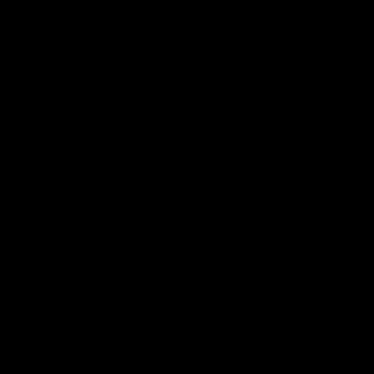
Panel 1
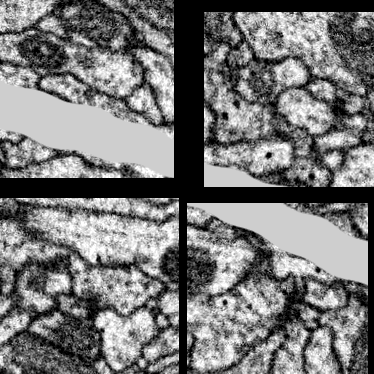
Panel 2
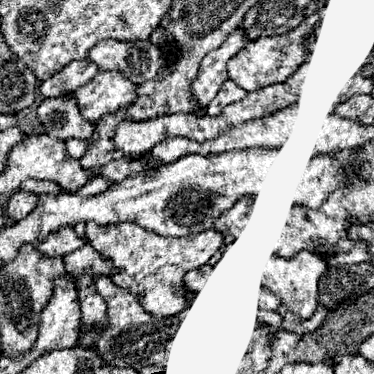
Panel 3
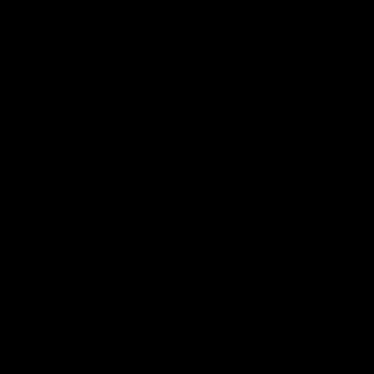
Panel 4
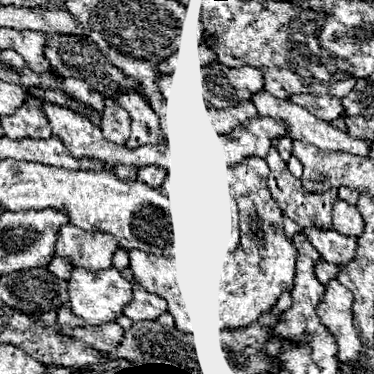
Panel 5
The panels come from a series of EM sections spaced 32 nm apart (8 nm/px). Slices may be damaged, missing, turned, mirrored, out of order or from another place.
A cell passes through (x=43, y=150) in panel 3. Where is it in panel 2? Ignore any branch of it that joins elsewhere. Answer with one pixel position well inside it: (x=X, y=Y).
(x=363, y=168)

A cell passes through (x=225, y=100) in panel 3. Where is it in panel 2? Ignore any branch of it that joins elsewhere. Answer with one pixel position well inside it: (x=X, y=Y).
(x=142, y=101)

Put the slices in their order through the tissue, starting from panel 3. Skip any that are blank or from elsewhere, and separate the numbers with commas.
3, 2, 5

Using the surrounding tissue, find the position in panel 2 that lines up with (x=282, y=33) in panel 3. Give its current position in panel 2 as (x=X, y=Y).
(x=85, y=44)

